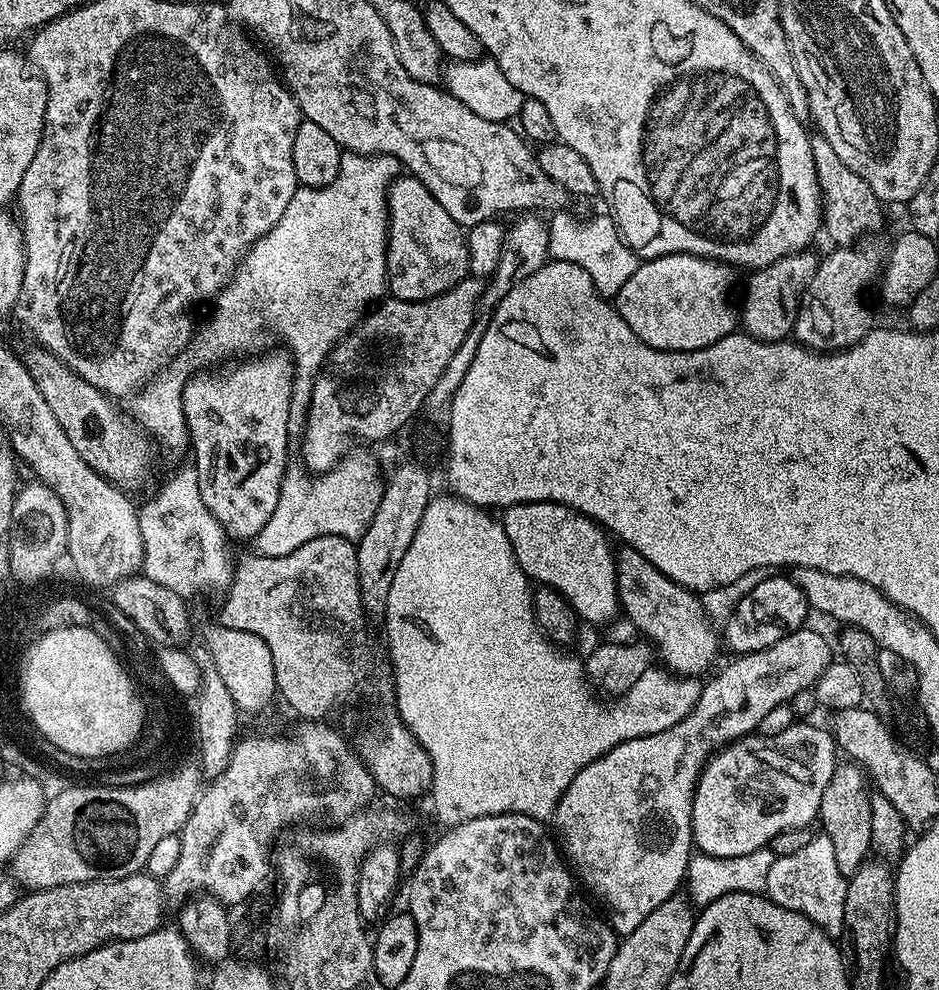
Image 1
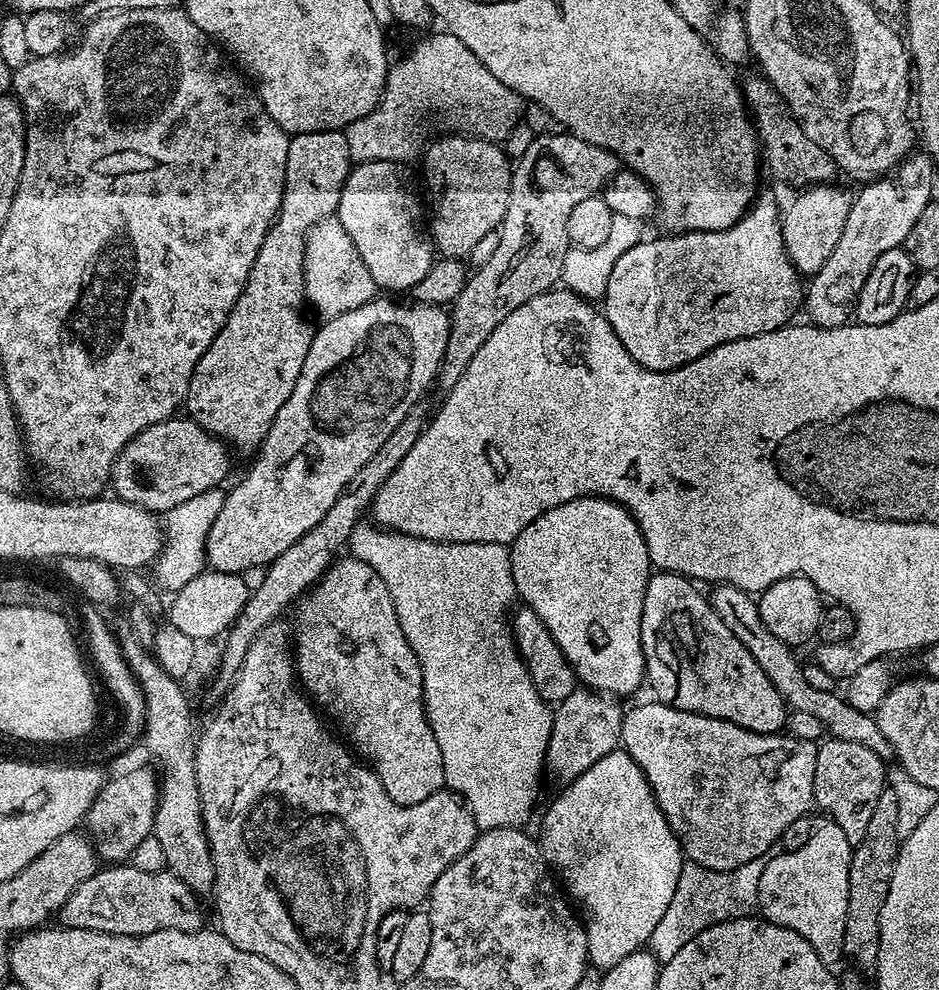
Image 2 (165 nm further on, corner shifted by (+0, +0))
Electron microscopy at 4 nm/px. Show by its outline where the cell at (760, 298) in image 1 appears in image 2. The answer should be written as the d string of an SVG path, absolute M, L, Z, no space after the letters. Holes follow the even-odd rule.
M835 183L814 184L795 193L796 197L783 209L780 225L782 226L782 242L786 246L786 254L796 267L801 277L811 278L826 266L826 261L838 246L838 238L842 238L842 229L846 226L846 218L850 218L850 206L854 196L844 188L835 188Z

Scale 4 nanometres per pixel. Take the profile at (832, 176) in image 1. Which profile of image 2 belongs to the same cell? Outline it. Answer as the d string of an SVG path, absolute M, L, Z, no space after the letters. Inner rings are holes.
M755 74L748 81L743 81L742 91L750 115L756 125L758 139L762 145L763 159L768 159L768 168L784 184L793 184L793 189L803 190L814 184L827 184L838 176L836 160L830 158L818 142L810 142L802 126L792 115L778 90L763 75Z

